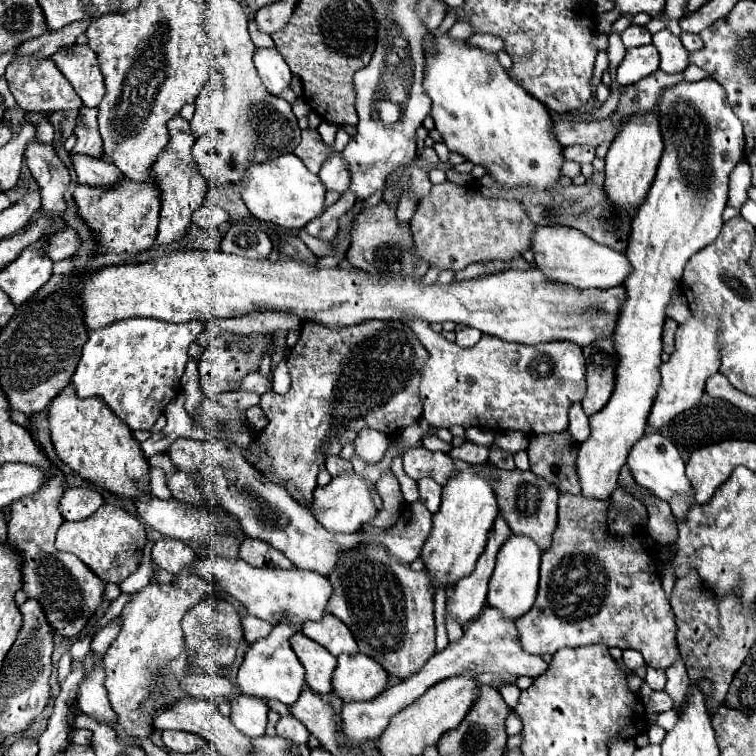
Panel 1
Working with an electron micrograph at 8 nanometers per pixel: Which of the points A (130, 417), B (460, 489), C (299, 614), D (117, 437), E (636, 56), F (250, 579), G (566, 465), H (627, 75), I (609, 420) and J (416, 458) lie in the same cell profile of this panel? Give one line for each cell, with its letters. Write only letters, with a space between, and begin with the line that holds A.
A
B
C F
D
E H
G
I
J

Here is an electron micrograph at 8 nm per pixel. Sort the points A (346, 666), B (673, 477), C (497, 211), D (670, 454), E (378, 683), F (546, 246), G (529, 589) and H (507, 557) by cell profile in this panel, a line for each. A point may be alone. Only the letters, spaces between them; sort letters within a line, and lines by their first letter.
A E
B D
C
F
G H

